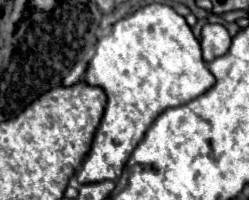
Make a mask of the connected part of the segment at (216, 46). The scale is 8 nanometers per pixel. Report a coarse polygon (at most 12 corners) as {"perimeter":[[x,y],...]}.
{"perimeter":[[204,24],[200,46],[206,62],[230,48],[222,24]]}

